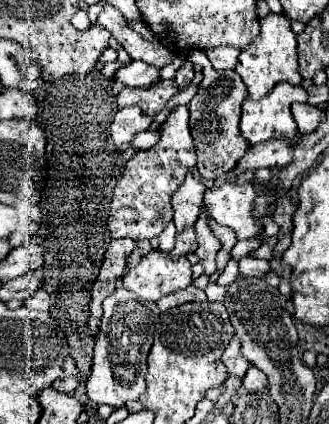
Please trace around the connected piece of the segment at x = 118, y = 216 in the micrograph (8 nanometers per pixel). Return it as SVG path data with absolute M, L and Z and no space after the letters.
M178 106L160 126L160 140L148 150L138 150L126 162L120 180L114 186L106 226L112 238L154 238L172 220L170 196L182 184L184 176L196 166L196 148L188 128L188 106Z

